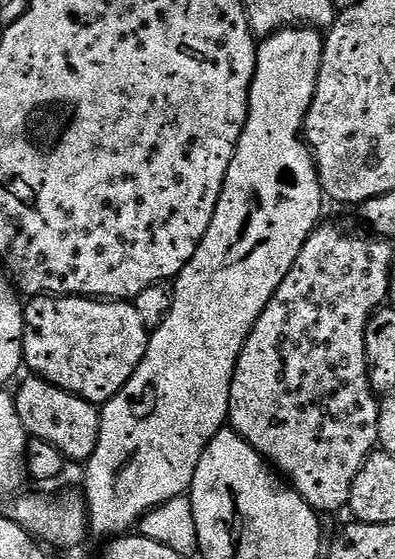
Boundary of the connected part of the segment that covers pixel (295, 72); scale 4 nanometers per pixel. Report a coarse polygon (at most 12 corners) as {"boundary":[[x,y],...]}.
{"boundary":[[323,33],[258,44],[212,222],[84,464],[117,538],[189,493],[319,227]]}

